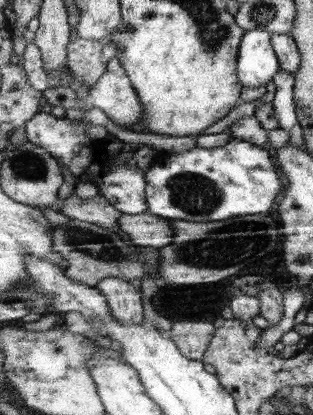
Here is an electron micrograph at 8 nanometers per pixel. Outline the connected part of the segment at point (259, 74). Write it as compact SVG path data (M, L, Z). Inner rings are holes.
M262 28L243 35L238 53L238 76L247 93L272 89L274 76L281 70L271 36Z

